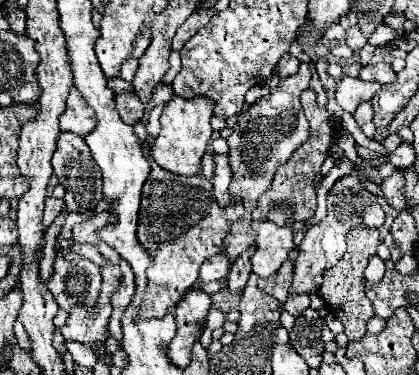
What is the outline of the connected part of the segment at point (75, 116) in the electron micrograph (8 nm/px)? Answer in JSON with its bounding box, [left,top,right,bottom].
[59,86,95,136]

